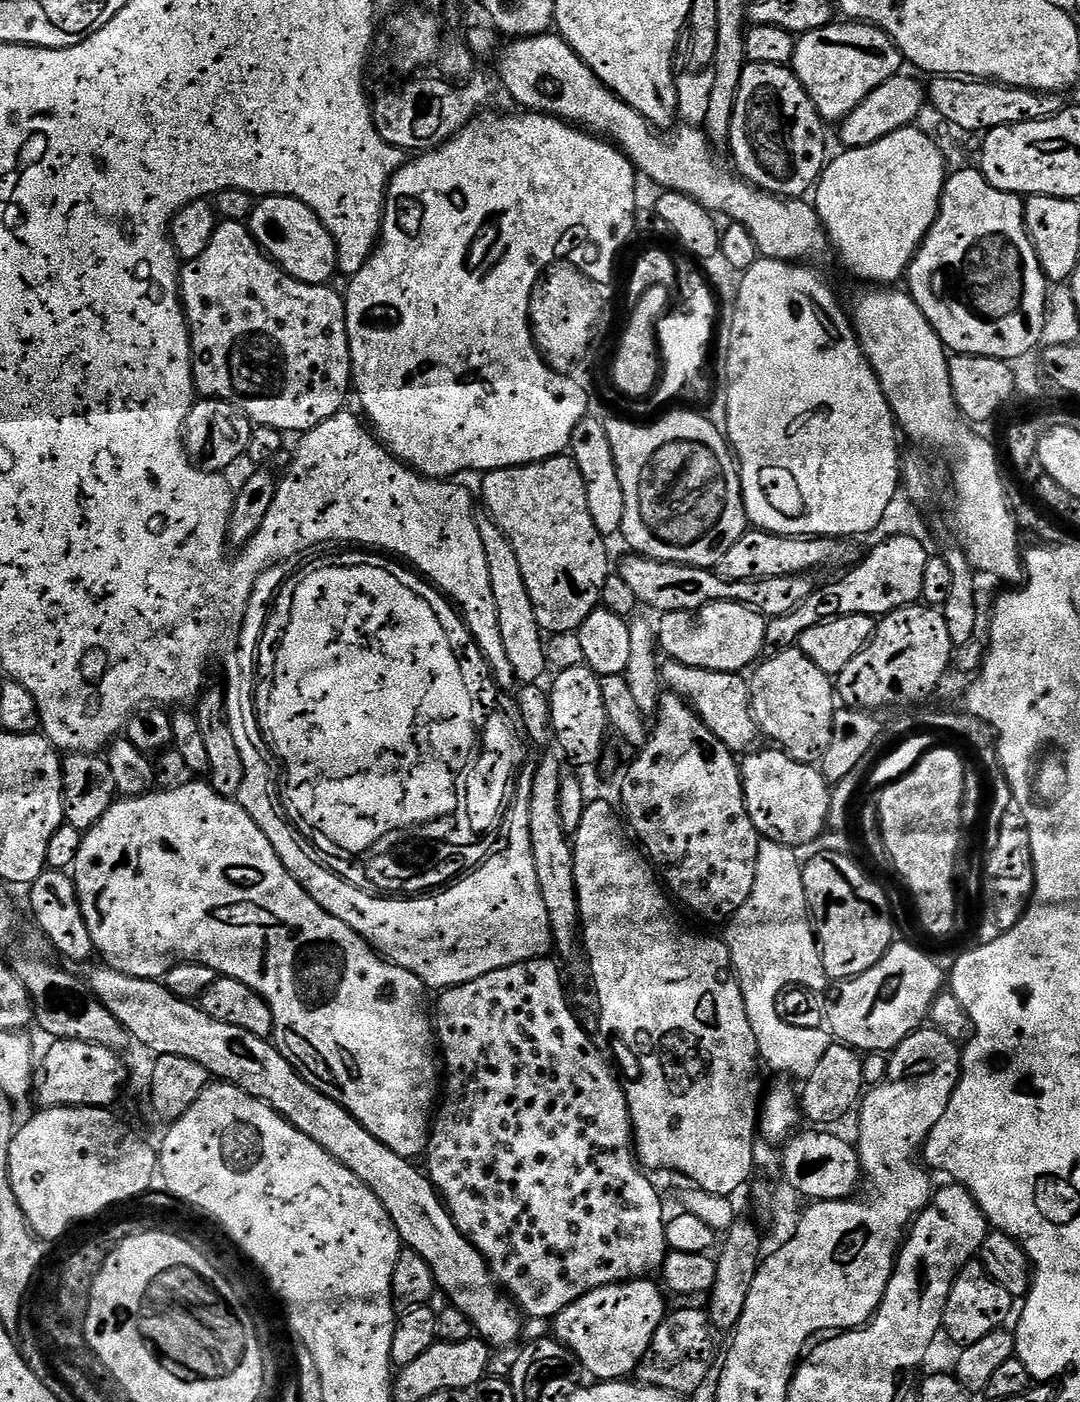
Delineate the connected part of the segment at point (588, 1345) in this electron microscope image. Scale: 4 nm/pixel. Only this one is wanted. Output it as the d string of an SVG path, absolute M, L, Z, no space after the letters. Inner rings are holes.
M651 1279L626 1280L622 1284L611 1284L596 1288L588 1292L582 1298L578 1298L566 1310L562 1310L554 1318L556 1324L555 1339L564 1344L575 1354L580 1362L580 1367L585 1373L588 1372L600 1382L609 1380L624 1380L635 1373L640 1359L646 1354L654 1334L660 1323L664 1321L666 1307L664 1308L664 1296L659 1283L651 1284Z

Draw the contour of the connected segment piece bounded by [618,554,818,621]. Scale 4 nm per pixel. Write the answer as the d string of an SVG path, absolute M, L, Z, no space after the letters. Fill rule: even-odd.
M628 554L618 568L618 575L634 592L634 598L641 605L657 608L657 613L697 612L702 606L729 600L760 613L765 620L782 618L796 606L802 606L810 598L818 584L808 574L799 576L769 576L754 580L724 580L719 571L711 568L695 568L685 564L667 564L664 560L652 560L648 556Z

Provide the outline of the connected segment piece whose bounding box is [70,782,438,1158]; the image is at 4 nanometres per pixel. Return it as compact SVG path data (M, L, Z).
M193 782L184 786L178 786L177 788L153 790L145 794L145 796L129 796L127 798L117 799L116 803L110 806L110 810L106 810L106 814L102 814L102 818L98 818L98 822L94 827L84 833L82 846L78 846L78 858L72 863L70 875L73 882L76 883L78 902L82 906L82 918L86 918L86 930L90 930L90 938L96 947L95 955L97 957L101 956L101 958L104 959L101 961L103 961L107 967L118 970L127 976L133 976L134 978L160 980L170 970L174 970L174 966L178 966L179 964L201 964L210 970L214 970L220 976L229 976L238 982L242 982L246 986L250 986L250 990L258 993L270 1006L270 1014L274 1014L275 1039L278 1041L279 1047L287 1053L290 1066L294 1066L294 1070L303 1080L310 1082L310 1086L314 1086L314 1090L326 1094L334 1102L341 1104L363 1128L370 1130L370 1134L374 1134L374 1138L378 1138L378 1142L390 1146L390 1150L394 1150L394 1154L407 1156L409 1158L417 1158L416 1156L423 1157L425 1155L428 1147L428 1138L432 1130L434 1109L438 1104L438 1080L436 1084L438 1044L434 1039L434 1024L430 1019L429 1005L428 1008L424 1005L424 995L426 995L424 984L410 970L406 970L402 966L392 963L391 960L377 952L372 945L367 944L354 930L350 930L350 926L346 926L346 922L338 922L338 918L334 918L334 914L326 914L326 910L322 910L322 906L318 906L318 902L314 902L314 898L310 898L310 894L306 894L306 890L302 890L302 886L298 886L298 882L294 882L294 878L290 878L286 866L282 866L282 862L278 862L278 854L274 854L274 846L270 846L270 841L267 840L266 834L262 834L262 830L258 830L258 826L254 823L254 818L250 818L250 814L246 814L246 810L239 802L222 794L218 794L207 782L200 782L200 784L199 782Z

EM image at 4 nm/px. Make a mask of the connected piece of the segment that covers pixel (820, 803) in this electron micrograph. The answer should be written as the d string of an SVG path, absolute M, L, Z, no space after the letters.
M783 750L756 751L749 751L740 764L744 805L756 831L765 840L789 846L808 845L817 841L826 829L828 807L831 804L830 784L821 769L798 762Z

